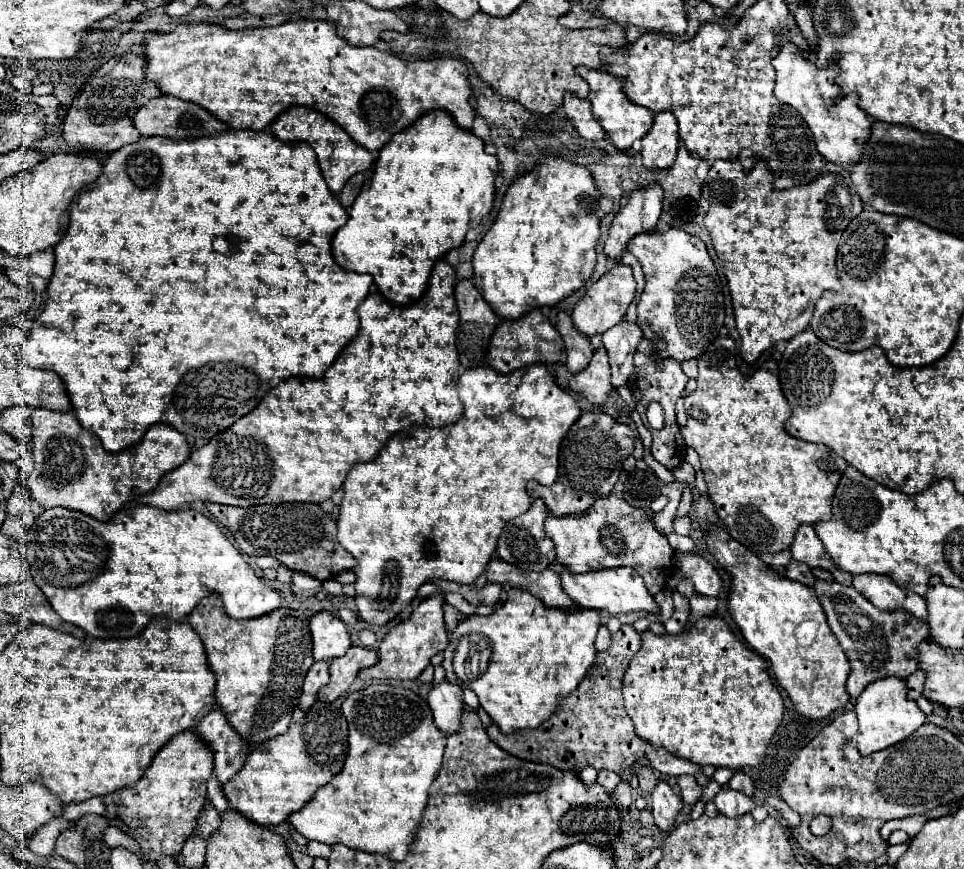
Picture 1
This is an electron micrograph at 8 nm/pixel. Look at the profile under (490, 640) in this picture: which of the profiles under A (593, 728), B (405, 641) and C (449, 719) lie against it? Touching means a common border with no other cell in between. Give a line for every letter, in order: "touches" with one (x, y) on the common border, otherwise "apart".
A: touches (554, 710)
B: touches (447, 642)
C: touches (454, 682)

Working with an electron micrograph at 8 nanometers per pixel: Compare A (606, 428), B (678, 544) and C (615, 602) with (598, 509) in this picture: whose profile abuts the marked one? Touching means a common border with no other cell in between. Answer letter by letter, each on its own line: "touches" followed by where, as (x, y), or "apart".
A: touches (590, 505)
B: touches (669, 544)
C: touches (613, 568)

